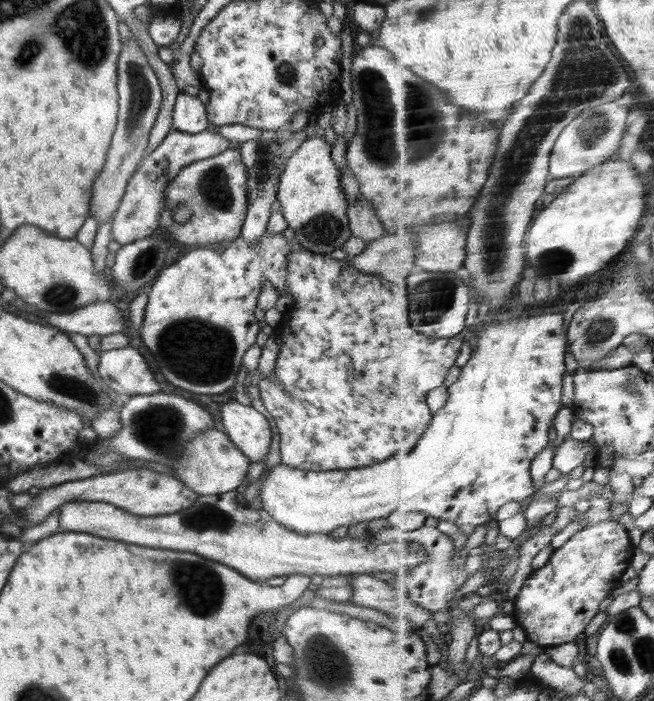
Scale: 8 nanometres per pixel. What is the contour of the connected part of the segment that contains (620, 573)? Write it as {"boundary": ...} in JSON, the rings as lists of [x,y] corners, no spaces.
{"boundary":[[[617,520],[586,526],[565,546],[555,551],[552,560],[544,568],[535,570],[523,586],[517,600],[515,619],[518,625],[525,629],[528,640],[544,649],[574,642],[580,634],[585,633],[594,618],[601,614],[602,602],[610,596],[610,592],[622,584],[635,557],[638,557],[638,548],[635,546],[634,535]]]}

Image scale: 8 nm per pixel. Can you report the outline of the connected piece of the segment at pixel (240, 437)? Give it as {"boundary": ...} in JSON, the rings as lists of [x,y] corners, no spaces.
{"boundary":[[[236,400],[229,401],[221,407],[224,432],[230,440],[241,450],[251,462],[265,462],[272,442],[272,430],[264,415],[256,411],[252,405],[245,406]]]}

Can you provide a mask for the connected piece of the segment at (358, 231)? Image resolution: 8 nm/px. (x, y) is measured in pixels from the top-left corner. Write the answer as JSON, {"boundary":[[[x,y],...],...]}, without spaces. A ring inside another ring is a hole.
{"boundary":[[[358,195],[347,207],[349,229],[352,236],[362,238],[364,242],[372,242],[387,234],[381,220],[376,216],[373,205],[363,196]]]}

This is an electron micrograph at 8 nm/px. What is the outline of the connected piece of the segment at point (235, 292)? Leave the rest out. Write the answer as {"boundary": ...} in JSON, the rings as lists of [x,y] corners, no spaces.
{"boundary":[[[265,232],[254,246],[239,236],[221,254],[214,249],[200,247],[184,254],[178,262],[164,267],[157,274],[148,292],[139,334],[170,384],[194,394],[222,394],[234,386],[237,372],[243,366],[244,353],[254,346],[256,335],[263,325],[254,316],[262,283],[270,281],[278,292],[286,292],[287,256],[296,248],[297,244],[288,243],[282,232]]]}

